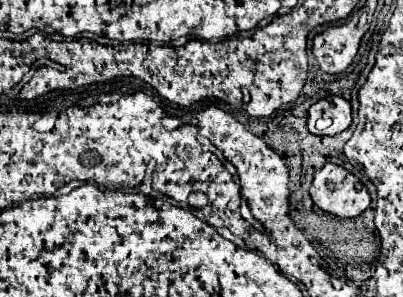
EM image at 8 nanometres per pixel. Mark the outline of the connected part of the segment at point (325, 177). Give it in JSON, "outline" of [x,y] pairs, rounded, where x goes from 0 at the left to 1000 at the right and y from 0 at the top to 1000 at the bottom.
{"outline":[[[809,552],[779,586],[769,660],[789,700],[839,734],[883,734],[918,694],[903,620],[834,552]]]}

